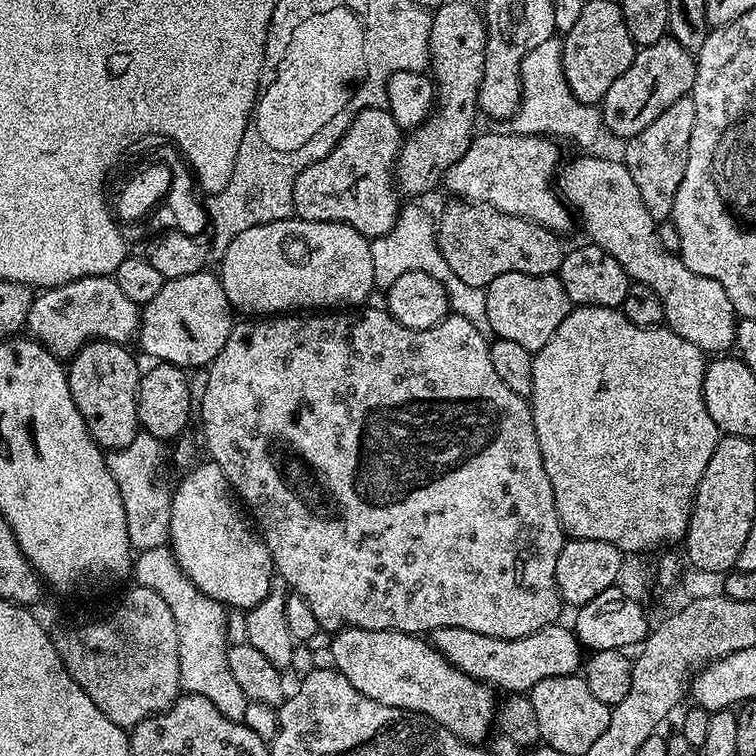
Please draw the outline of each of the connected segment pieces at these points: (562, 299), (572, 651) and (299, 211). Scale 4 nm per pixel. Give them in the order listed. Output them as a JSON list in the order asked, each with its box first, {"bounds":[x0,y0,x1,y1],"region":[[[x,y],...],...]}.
[{"bounds":[484,274,574,354],"region":[[[502,274],[484,289],[484,297],[493,337],[506,342],[518,342],[518,346],[526,346],[526,350],[533,354],[542,350],[550,338],[554,338],[554,330],[562,326],[562,318],[566,318],[566,314],[574,307],[556,274]]]},{"bounds":[430,622,582,694],"region":[[[557,622],[530,634],[526,638],[514,638],[503,640],[486,634],[478,634],[474,630],[462,630],[462,626],[446,626],[436,628],[430,633],[432,647],[444,655],[447,660],[458,670],[470,674],[476,680],[483,680],[485,684],[501,690],[505,688],[508,694],[528,694],[542,678],[554,678],[555,676],[571,676],[579,673],[582,668],[582,645],[576,639],[576,633],[571,627],[563,628],[563,623]]]},{"bounds":[292,107,402,238],"region":[[[387,107],[364,108],[334,150],[298,174],[292,195],[293,213],[301,220],[342,222],[369,238],[386,234],[402,207],[393,172],[401,143],[402,130]]]}]

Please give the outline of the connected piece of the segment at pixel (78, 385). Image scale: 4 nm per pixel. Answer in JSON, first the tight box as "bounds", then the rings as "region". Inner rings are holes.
{"bounds":[66,340,142,450],"region":[[[89,340],[71,357],[66,368],[74,406],[78,406],[90,434],[104,450],[126,447],[138,433],[136,391],[142,368],[128,350],[109,340]]]}

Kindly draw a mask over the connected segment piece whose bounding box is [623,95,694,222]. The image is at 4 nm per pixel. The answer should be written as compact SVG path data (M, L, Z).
M686 95L674 102L674 106L662 110L642 134L626 143L623 162L630 170L630 178L634 178L634 186L638 186L638 194L642 194L642 206L646 206L658 222L667 221L672 215L674 194L678 194L678 186L682 186L686 174L690 130L694 130L694 102L691 95Z

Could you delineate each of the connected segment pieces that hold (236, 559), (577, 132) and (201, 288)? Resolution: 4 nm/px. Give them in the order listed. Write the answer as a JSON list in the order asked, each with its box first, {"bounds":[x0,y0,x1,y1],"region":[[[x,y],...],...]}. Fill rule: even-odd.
[{"bounds":[170,463,274,610],"region":[[[202,463],[188,468],[180,485],[172,492],[170,549],[186,578],[198,586],[202,594],[229,609],[249,610],[258,606],[271,590],[274,577],[272,555],[259,531],[238,507],[226,474],[222,474],[217,464]]]},{"bounds":[508,36,604,150],"region":[[[556,36],[534,46],[526,54],[520,67],[523,83],[520,106],[508,122],[509,131],[519,136],[566,138],[582,147],[580,149],[588,150],[604,130],[603,111],[597,105],[578,102],[566,82],[563,56],[563,41]]]},{"bounds":[138,270,234,370],"region":[[[205,270],[164,281],[158,295],[143,305],[138,341],[141,350],[153,356],[153,361],[185,370],[203,369],[222,354],[222,346],[226,346],[226,338],[230,338],[233,323],[234,309],[228,303],[226,290],[222,290],[219,275]]]}]

